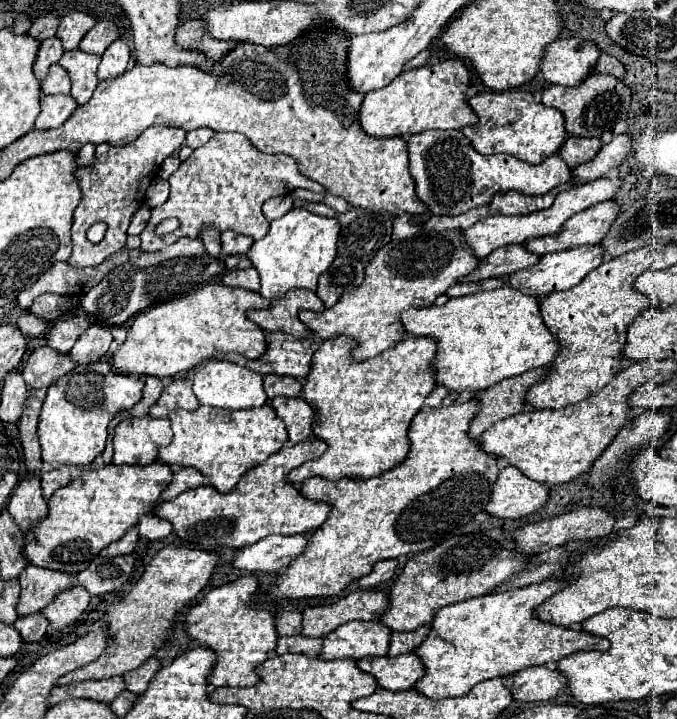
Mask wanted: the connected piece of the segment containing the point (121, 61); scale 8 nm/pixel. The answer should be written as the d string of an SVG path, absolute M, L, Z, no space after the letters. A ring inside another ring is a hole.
M124 38L114 40L108 46L108 50L102 54L102 60L98 66L98 80L106 80L106 78L124 74L124 70L128 68L128 60L130 60L130 48L126 46Z

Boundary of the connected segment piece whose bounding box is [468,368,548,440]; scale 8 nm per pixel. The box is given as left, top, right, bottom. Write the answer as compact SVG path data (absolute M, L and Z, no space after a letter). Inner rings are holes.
M536 368L536 370L524 372L520 376L502 380L502 382L494 384L492 388L486 388L486 390L474 394L474 398L478 398L480 408L470 422L468 438L478 440L480 434L494 422L500 422L504 418L510 418L512 414L530 410L530 406L524 402L526 392L532 384L540 382L546 372L548 372L548 368Z

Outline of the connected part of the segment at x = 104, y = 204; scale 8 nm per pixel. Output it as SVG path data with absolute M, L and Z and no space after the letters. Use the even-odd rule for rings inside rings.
M154 125L144 130L144 134L140 134L138 140L126 146L100 144L96 148L94 162L74 172L82 190L82 198L80 198L78 208L74 210L74 224L72 224L74 250L72 250L72 256L68 258L68 264L76 268L96 266L104 262L110 254L126 246L126 238L128 238L126 230L130 226L132 214L136 214L136 210L142 206L144 192L150 186L152 178L158 174L162 160L168 158L174 150L178 150L184 144L184 138L186 138L186 132L180 128ZM94 222L108 224L106 238L100 244L92 244L86 240L86 230Z

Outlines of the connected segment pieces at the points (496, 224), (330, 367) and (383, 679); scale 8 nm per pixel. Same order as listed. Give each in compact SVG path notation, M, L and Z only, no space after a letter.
M600 178L600 180L594 180L594 182L586 182L584 186L572 186L570 190L562 192L560 196L556 196L554 204L548 210L532 212L532 214L526 214L526 216L488 216L488 218L480 218L480 222L476 222L474 226L470 226L468 230L462 232L464 244L472 248L476 258L484 260L490 252L494 252L500 246L524 244L528 238L556 234L570 216L590 208L590 206L594 206L598 202L614 198L616 192L620 190L620 184L622 184L620 178Z
M336 336L322 342L314 352L300 396L314 408L316 422L312 424L312 434L324 440L328 450L320 458L294 468L288 474L292 484L304 482L308 476L322 476L326 480L372 478L398 466L408 454L410 442L406 432L410 420L436 386L432 376L436 342L410 336L364 362L350 358L352 346L350 338Z
M414 652L396 656L396 658L390 658L390 656L362 658L358 660L358 668L362 672L372 674L380 688L392 690L392 692L410 690L416 684L416 680L424 676L424 666Z

